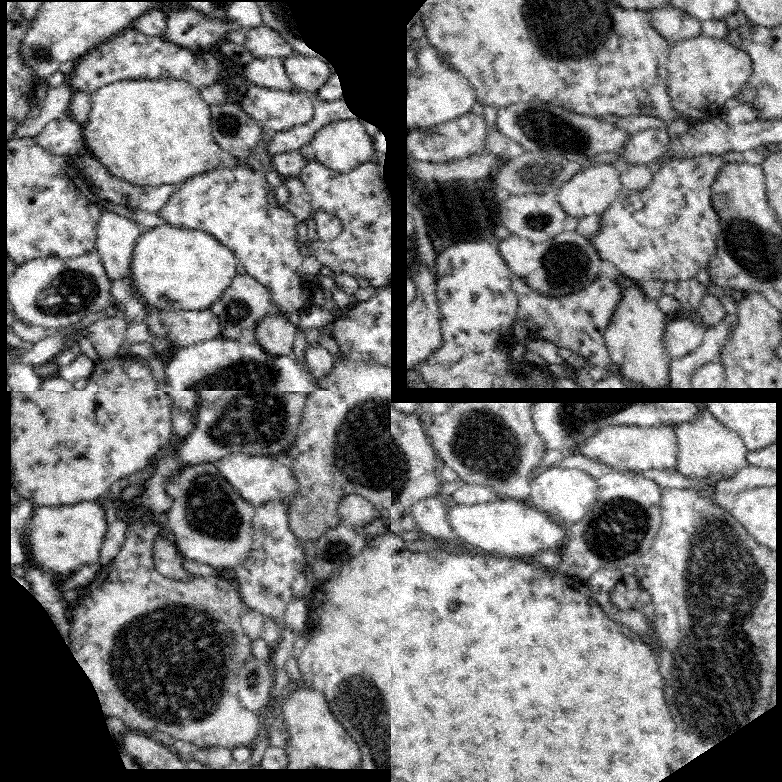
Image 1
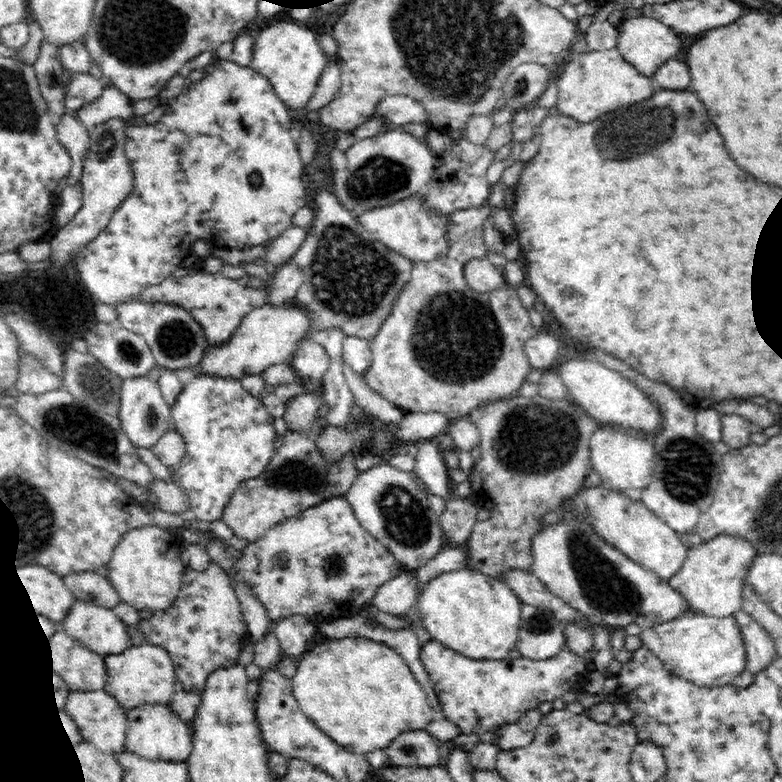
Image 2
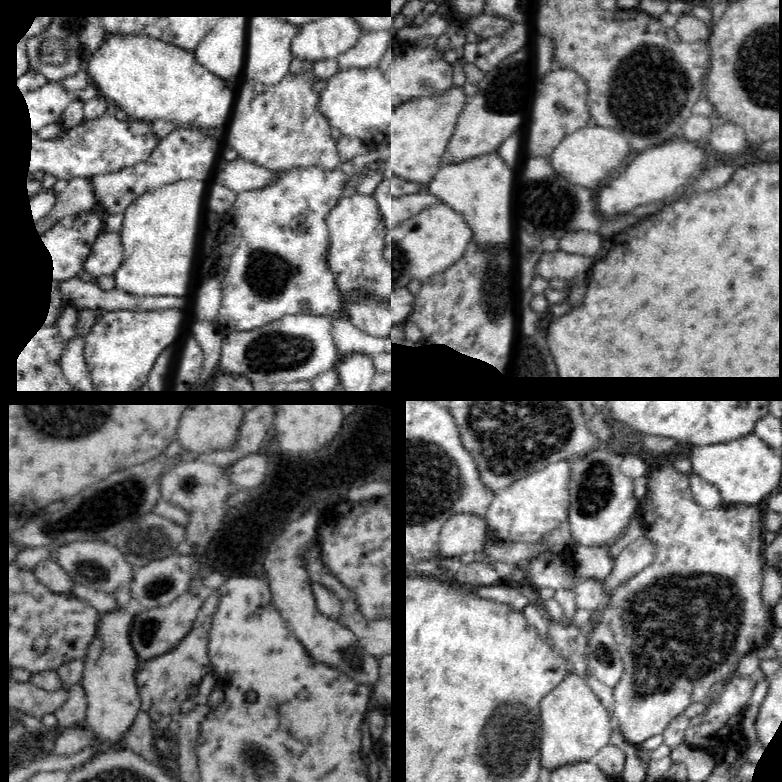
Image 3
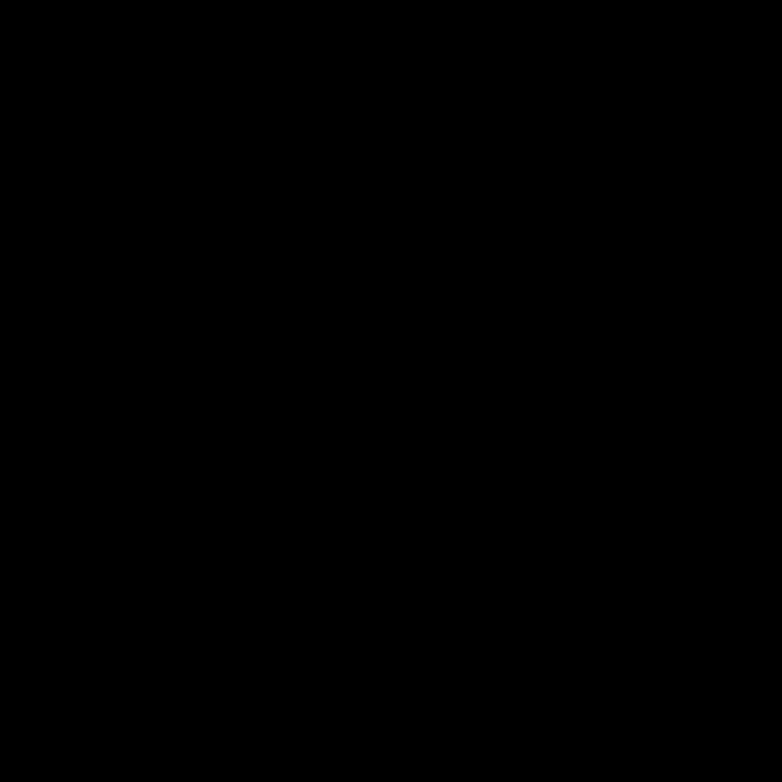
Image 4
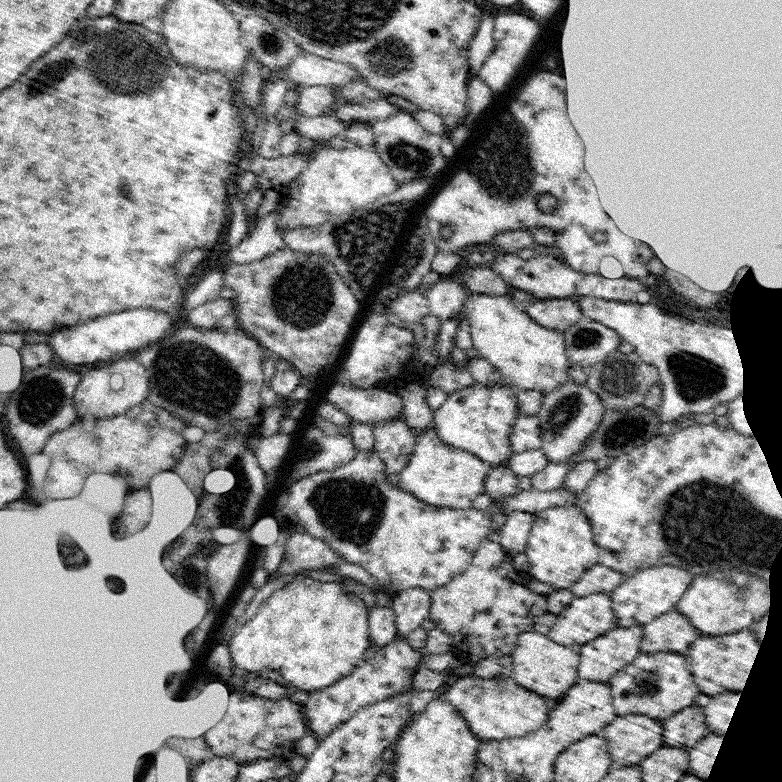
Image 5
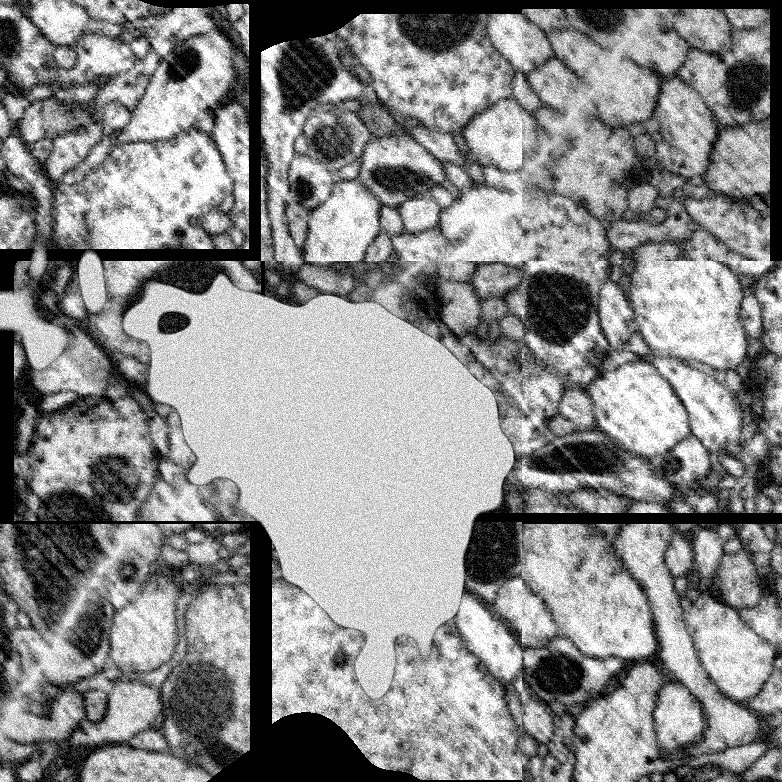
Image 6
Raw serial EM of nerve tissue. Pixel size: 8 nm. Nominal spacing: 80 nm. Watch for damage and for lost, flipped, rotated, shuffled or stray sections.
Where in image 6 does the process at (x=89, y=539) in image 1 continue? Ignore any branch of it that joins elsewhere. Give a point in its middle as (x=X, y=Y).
(x=66, y=359)

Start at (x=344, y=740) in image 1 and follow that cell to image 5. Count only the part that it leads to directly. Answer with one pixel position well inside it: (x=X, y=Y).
(x=199, y=32)

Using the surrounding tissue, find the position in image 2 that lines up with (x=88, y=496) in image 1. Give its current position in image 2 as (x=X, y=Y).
(x=280, y=106)

